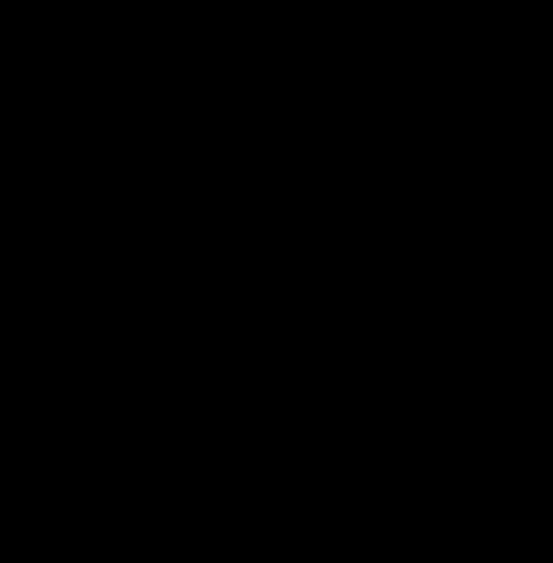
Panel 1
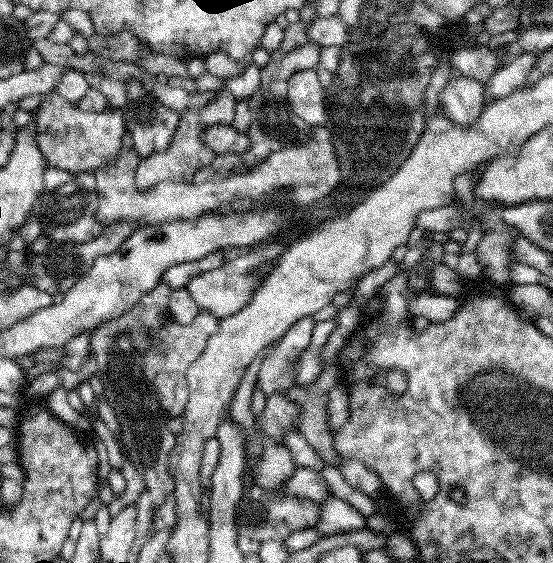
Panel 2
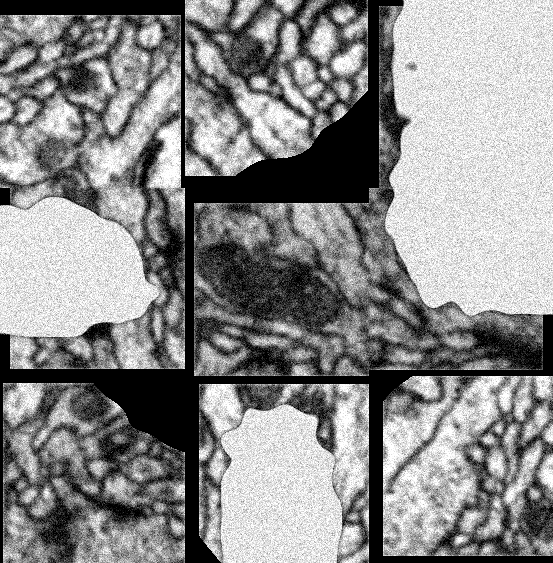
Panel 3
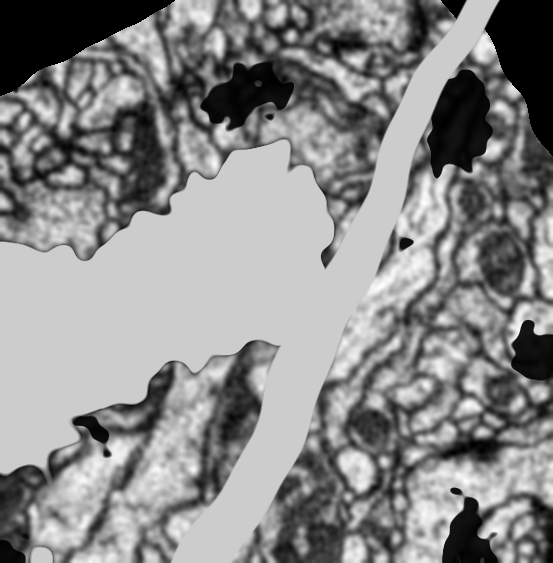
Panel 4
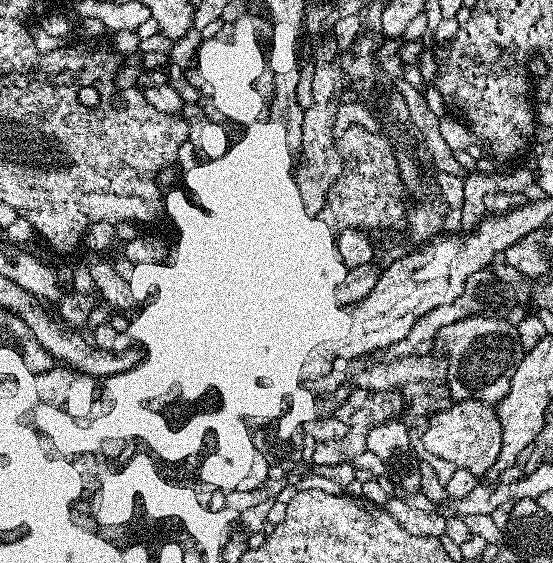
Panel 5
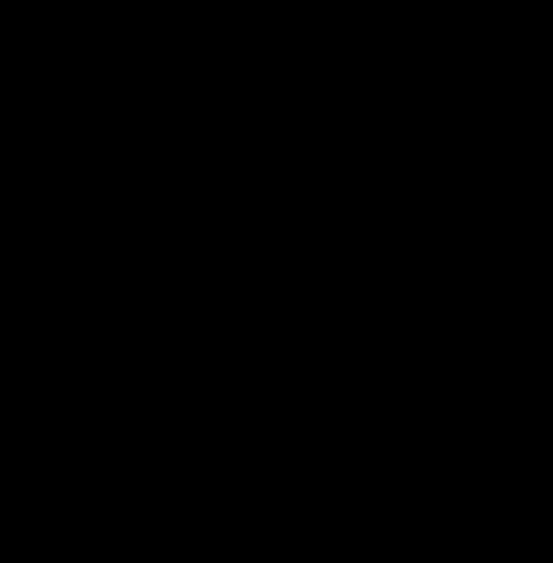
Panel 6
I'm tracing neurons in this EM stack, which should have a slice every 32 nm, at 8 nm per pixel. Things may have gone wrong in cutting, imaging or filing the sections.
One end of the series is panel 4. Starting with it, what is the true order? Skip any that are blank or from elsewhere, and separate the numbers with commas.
4, 5, 2, 3

